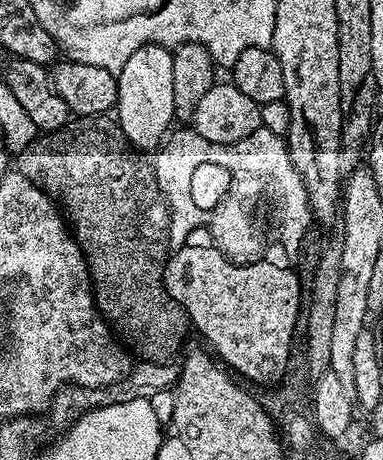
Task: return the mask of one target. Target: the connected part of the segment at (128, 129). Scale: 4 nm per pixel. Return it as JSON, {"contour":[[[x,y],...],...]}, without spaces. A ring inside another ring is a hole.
{"contour":[[[146,43],[129,61],[125,61],[123,68],[117,72],[117,98],[114,110],[119,111],[117,122],[125,137],[136,149],[155,149],[164,142],[169,128],[176,122],[173,109],[173,51],[170,47],[163,47],[160,43]]]}

